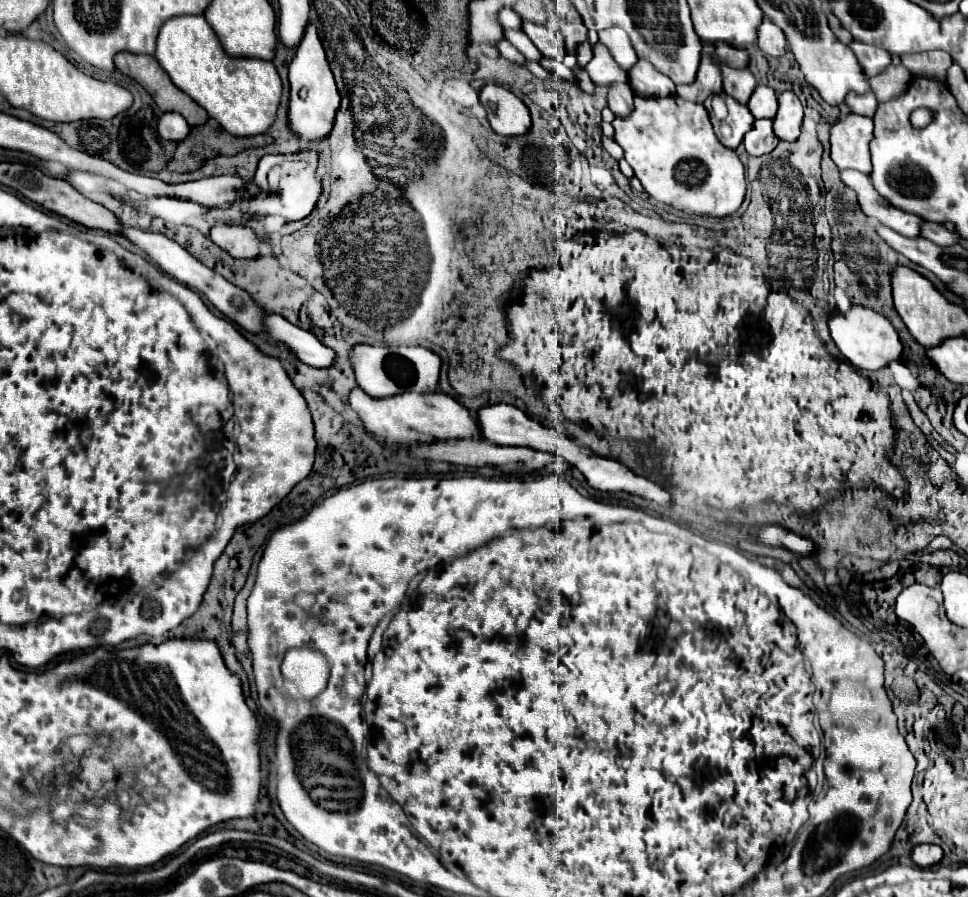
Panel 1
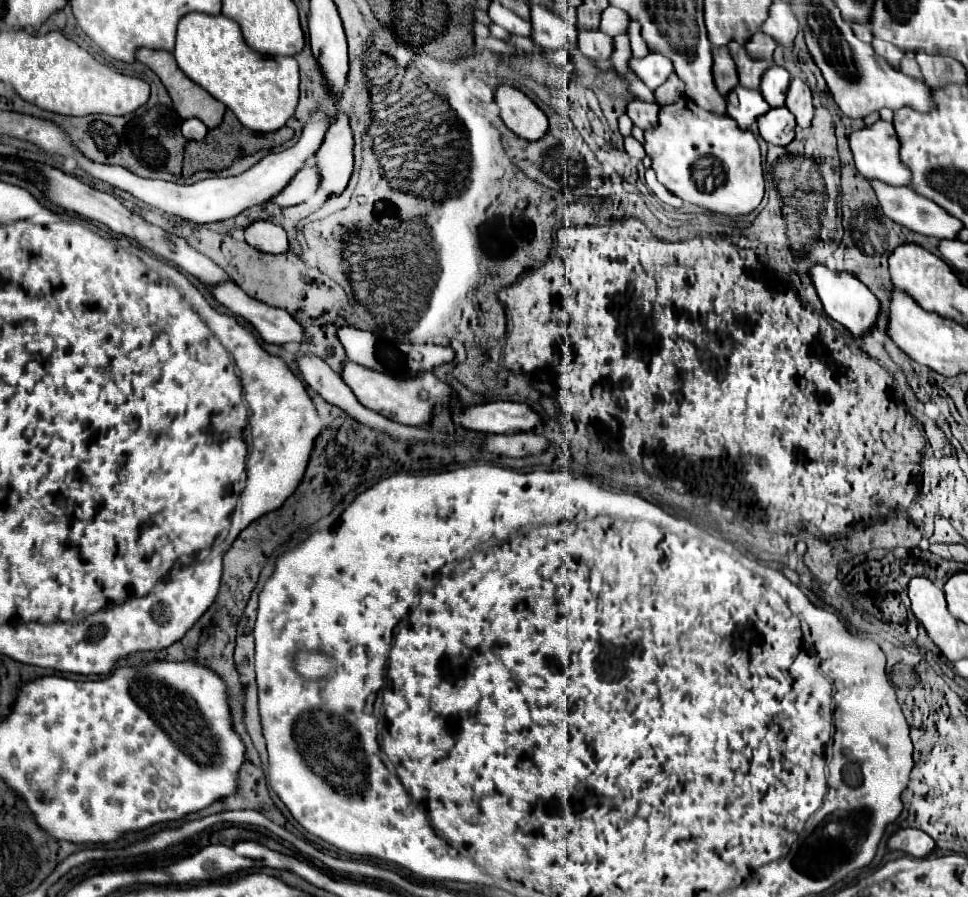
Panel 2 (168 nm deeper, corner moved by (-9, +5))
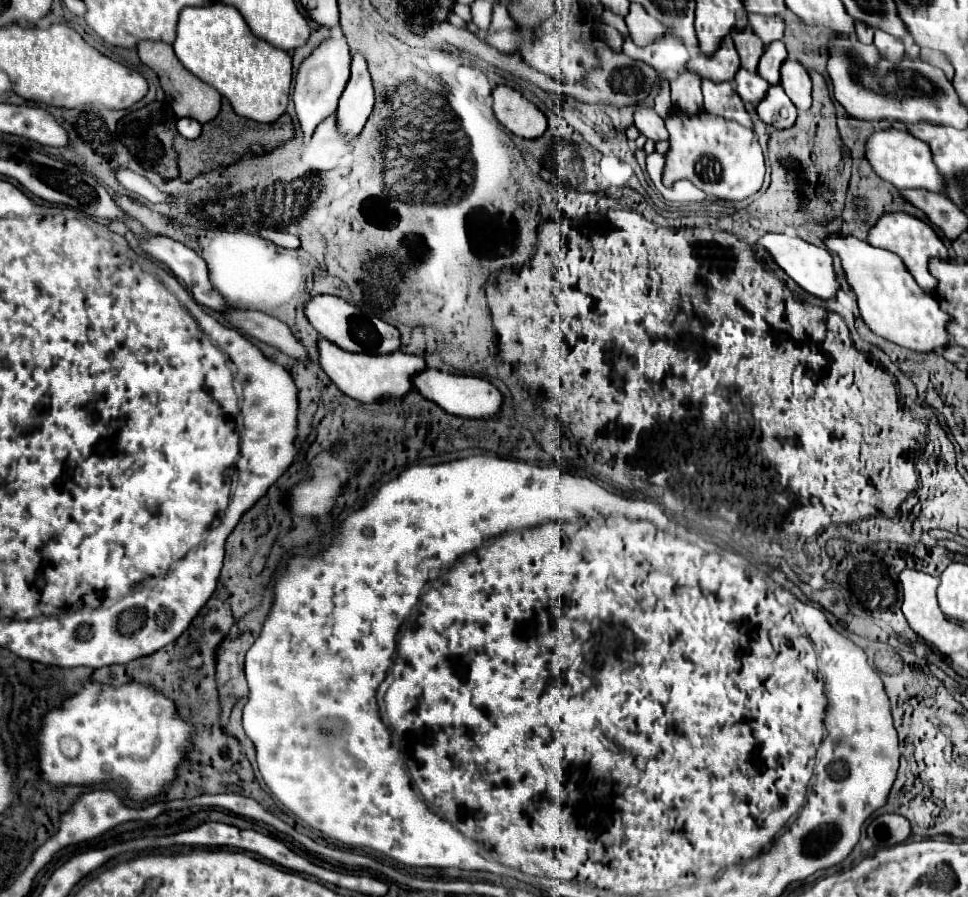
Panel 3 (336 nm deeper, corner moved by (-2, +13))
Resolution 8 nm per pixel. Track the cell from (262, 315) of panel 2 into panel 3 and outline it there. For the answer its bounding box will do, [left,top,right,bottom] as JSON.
[139,235,233,313]

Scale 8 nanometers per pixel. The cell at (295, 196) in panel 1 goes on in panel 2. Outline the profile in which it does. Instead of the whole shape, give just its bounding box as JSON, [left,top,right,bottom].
[314,113,354,195]

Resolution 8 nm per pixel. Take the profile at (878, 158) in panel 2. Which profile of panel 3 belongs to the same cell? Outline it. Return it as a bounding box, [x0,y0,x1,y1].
[865,127,943,193]

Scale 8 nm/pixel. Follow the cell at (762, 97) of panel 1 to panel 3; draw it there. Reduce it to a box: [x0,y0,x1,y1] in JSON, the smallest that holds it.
[757,41,787,85]

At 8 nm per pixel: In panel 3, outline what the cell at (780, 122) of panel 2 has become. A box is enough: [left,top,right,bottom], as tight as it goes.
[757,85,797,129]

